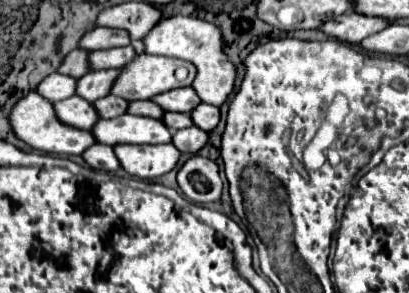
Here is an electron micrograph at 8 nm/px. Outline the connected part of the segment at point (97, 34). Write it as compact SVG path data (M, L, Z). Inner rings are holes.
M99 26L99 28L93 28L91 32L87 32L83 38L81 38L81 48L85 50L103 50L103 48L117 48L117 46L129 46L131 44L131 38L127 32L119 30L119 28L105 28L105 26Z

